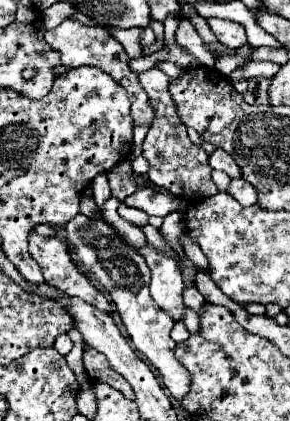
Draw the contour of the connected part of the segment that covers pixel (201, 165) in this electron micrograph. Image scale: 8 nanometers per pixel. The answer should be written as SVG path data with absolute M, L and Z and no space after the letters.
M152 67L152 69L148 69L144 73L136 73L136 75L138 75L140 85L148 93L150 107L154 107L154 115L156 115L154 123L150 125L150 131L142 143L142 155L150 163L148 179L154 185L164 187L166 191L170 191L172 195L176 195L178 199L184 199L184 201L196 201L202 197L216 195L218 187L214 185L214 181L210 177L212 169L208 165L208 155L200 145L194 145L188 139L186 127L180 123L174 101L168 93L170 77L164 71L160 71L158 67Z

